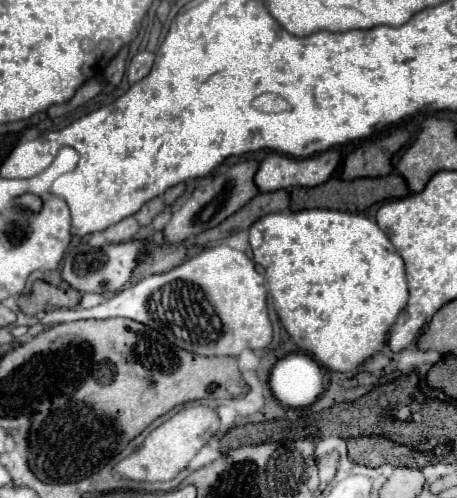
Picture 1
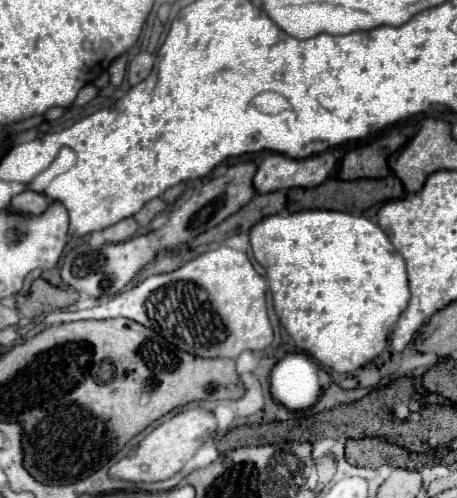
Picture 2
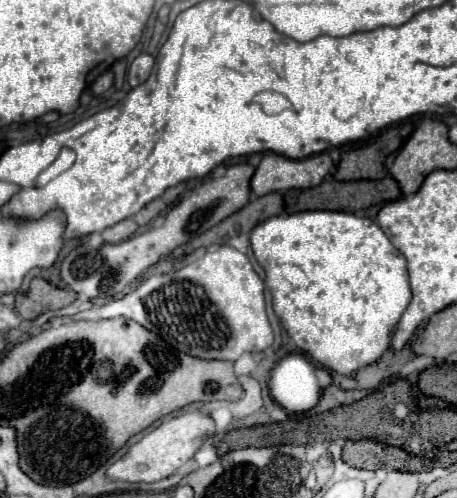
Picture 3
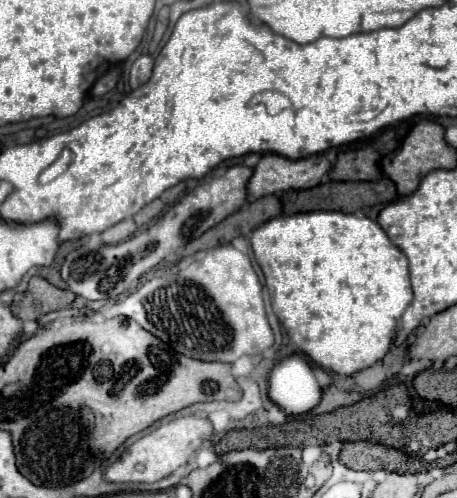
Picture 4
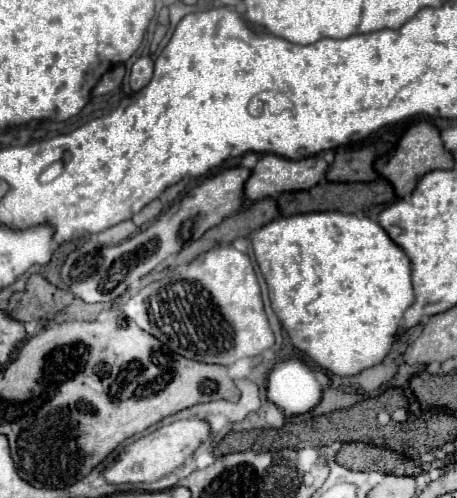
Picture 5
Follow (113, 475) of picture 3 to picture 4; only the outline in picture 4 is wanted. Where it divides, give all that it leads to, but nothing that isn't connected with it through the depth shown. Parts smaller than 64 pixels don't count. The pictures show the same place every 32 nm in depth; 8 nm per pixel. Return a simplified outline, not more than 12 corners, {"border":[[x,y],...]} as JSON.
{"border":[[200,416],[162,424],[106,468],[110,482],[156,482],[212,436]]}

